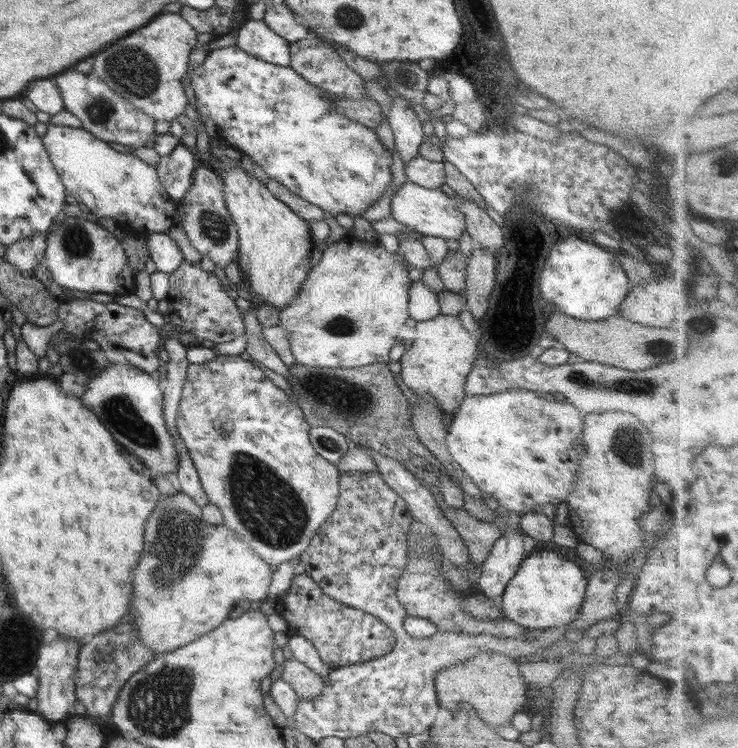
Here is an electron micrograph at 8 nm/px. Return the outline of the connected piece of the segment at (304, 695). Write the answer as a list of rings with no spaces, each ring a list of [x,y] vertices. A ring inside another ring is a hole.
[[[294,657],[288,658],[283,664],[284,669],[280,678],[292,685],[300,699],[314,700],[320,696],[325,683],[319,674]]]

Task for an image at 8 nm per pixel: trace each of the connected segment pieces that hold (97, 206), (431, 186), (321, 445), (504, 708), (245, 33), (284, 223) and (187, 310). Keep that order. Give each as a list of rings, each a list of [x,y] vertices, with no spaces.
[[[49,124],[42,137],[43,145],[50,160],[58,171],[60,180],[68,195],[90,210],[90,219],[113,218],[116,222],[129,223],[132,228],[144,228],[146,232],[167,232],[178,225],[177,200],[174,200],[159,181],[156,167],[132,154],[125,154],[112,149],[107,142],[96,138],[91,132],[70,126]]]
[[[420,154],[405,164],[406,181],[428,190],[438,190],[446,182],[444,163],[430,161]]]
[[[314,426],[309,428],[309,439],[316,453],[326,461],[338,465],[344,454],[348,452],[350,442],[337,430],[330,426]]]
[[[496,651],[478,653],[463,663],[441,668],[434,682],[440,707],[453,713],[460,704],[471,704],[477,715],[494,728],[510,725],[513,714],[522,711],[527,702],[528,684],[520,674],[519,663]]]
[[[248,19],[240,26],[235,45],[250,56],[287,67],[291,63],[290,43],[276,35],[262,20]]]
[[[218,167],[222,172],[224,198],[239,238],[238,261],[244,286],[258,294],[258,305],[284,310],[301,291],[311,271],[314,240],[309,222],[278,200],[264,182],[246,174],[242,167]]]
[[[182,261],[182,264],[169,274],[169,291],[166,299],[171,324],[184,328],[197,338],[218,344],[230,342],[245,334],[240,308],[226,291],[222,290],[214,272],[203,270],[199,263]]]

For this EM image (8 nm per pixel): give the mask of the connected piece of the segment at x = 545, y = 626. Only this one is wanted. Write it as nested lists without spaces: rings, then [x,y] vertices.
[[[550,550],[527,554],[516,574],[506,585],[503,596],[498,600],[504,618],[513,620],[531,631],[550,630],[570,624],[579,616],[584,603],[588,584],[587,573],[580,564],[570,562]]]

